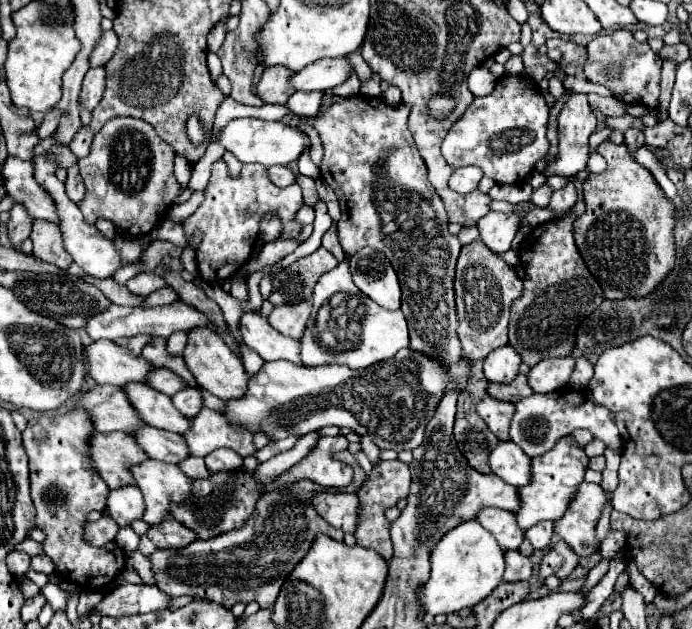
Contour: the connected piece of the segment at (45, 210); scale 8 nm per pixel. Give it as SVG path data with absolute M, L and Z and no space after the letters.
M8 157L2 167L2 173L8 195L14 201L24 203L34 219L44 219L50 223L60 221L52 197L48 197L48 191L44 191L44 187L34 179L32 161L20 161L18 157Z

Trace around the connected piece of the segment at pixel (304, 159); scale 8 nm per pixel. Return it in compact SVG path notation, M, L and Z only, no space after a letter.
M309 150L304 151L298 161L298 169L302 175L317 179L320 177L320 170L314 163L312 163L309 157Z

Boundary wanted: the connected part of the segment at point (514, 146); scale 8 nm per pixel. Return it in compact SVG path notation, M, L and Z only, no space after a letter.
M502 75L496 81L494 91L486 97L476 97L472 105L466 109L464 117L456 121L456 125L450 129L442 143L442 155L452 167L476 165L484 171L486 177L492 177L498 185L518 185L524 183L532 175L534 165L542 157L546 157L550 147L546 129L548 129L548 107L542 93L538 91L538 85L524 75Z

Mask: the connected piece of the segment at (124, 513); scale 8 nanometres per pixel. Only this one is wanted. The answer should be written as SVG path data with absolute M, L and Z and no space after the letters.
M120 487L112 489L108 495L110 517L118 527L126 527L144 515L144 497L138 487Z

